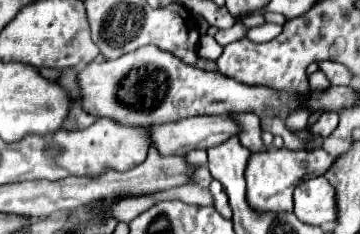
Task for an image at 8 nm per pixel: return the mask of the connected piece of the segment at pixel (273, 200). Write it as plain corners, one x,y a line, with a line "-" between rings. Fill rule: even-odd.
267,147
267,151
253,153
249,157
247,171
245,171
249,205
257,211
293,211
295,185
299,185
299,181
305,175
307,175
307,179
323,175
331,167
333,161
335,161
335,157
327,155
323,149
291,151
287,147
281,147
281,149

